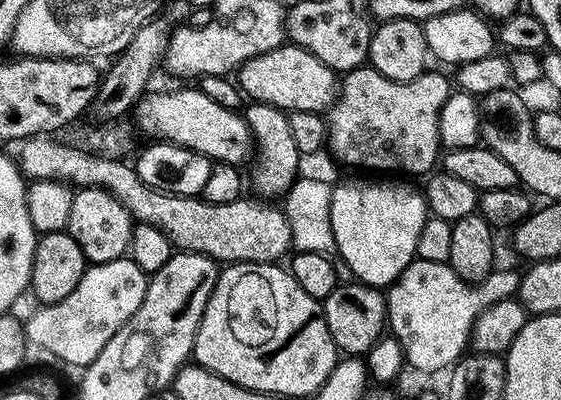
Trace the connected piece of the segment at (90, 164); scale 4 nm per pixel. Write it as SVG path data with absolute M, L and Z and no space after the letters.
M39 135L27 137L25 141L17 146L16 164L22 170L23 178L30 181L64 181L78 189L100 188L111 193L127 209L135 222L156 227L166 236L175 250L184 253L199 253L208 255L213 261L219 263L237 263L247 261L248 263L260 263L269 265L281 262L291 252L290 228L285 212L278 209L277 204L263 203L261 200L246 201L239 199L232 203L212 203L197 197L181 197L175 193L165 193L159 189L148 187L144 179L134 170L133 164L117 161L114 155L101 155L87 148L76 149L72 145L65 145L62 141L54 141L53 136Z

